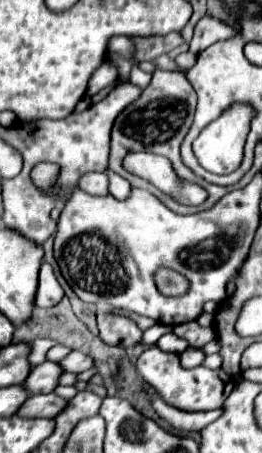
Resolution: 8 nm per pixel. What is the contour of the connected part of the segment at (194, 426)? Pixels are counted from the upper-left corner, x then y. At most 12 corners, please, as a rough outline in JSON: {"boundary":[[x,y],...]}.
{"boundary":[[144,383],[152,407],[174,429],[200,433],[212,423],[222,409],[176,411],[156,397],[154,389]]}

